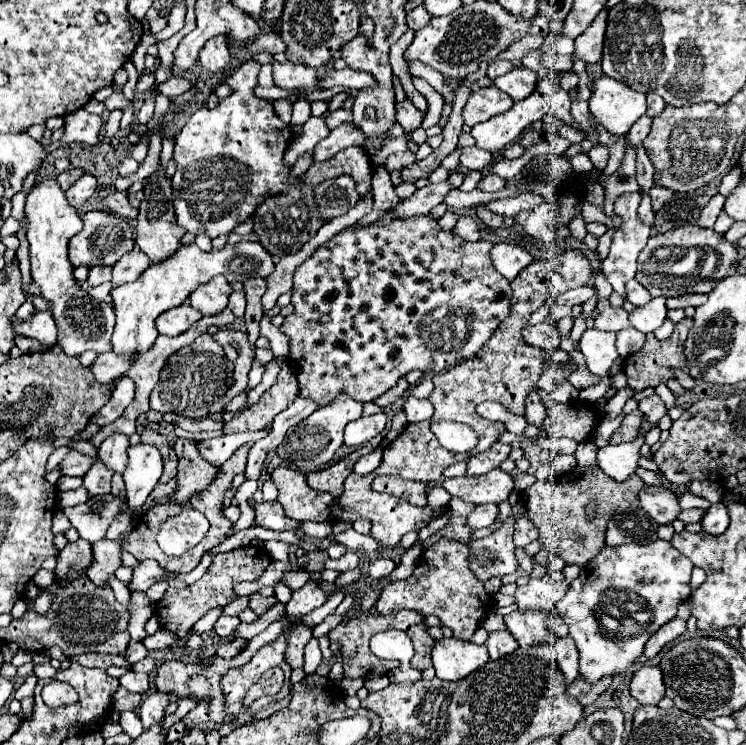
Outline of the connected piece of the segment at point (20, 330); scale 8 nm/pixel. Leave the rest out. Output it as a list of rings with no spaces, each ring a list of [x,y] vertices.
[[[39,311],[30,320],[12,326],[16,327],[16,335],[28,335],[46,345],[57,342],[57,326],[50,311]]]

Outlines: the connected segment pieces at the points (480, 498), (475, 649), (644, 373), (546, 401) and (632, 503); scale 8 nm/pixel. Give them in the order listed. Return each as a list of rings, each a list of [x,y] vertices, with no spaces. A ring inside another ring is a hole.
[[[494,469],[478,479],[468,479],[468,477],[444,479],[442,487],[452,497],[460,497],[462,501],[468,501],[472,505],[484,505],[484,503],[500,505],[502,501],[508,499],[514,483],[508,473],[504,473],[502,469]]]
[[[454,637],[436,641],[432,649],[436,677],[444,681],[464,679],[464,675],[480,669],[482,663],[488,659],[490,657],[486,645],[476,645],[472,641],[462,641]]]
[[[684,317],[676,323],[674,333],[666,341],[658,341],[648,335],[646,345],[624,359],[624,371],[628,375],[628,387],[634,391],[656,387],[672,379],[674,367],[684,367],[684,341],[692,329],[692,319]]]
[[[538,389],[538,395],[546,409],[544,431],[550,437],[568,437],[582,443],[592,437],[594,429],[602,421],[602,411],[592,403],[558,403],[544,389]]]
[[[574,467],[570,473],[560,477],[550,477],[548,481],[536,481],[526,491],[522,491],[522,501],[528,509],[528,519],[538,529],[538,541],[550,557],[562,557],[566,565],[582,567],[600,547],[605,546],[605,532],[608,519],[614,513],[624,513],[638,507],[636,493],[644,487],[638,475],[630,475],[626,481],[618,483],[608,479],[600,467]],[[588,503],[596,505],[596,515],[590,519],[586,513]]]

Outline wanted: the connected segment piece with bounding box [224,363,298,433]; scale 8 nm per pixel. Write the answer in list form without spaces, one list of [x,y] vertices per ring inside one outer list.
[[[284,363],[276,383],[264,391],[260,401],[252,405],[242,415],[234,417],[224,425],[224,433],[240,433],[240,431],[262,431],[272,419],[284,411],[298,395],[298,379],[296,371],[290,363]]]

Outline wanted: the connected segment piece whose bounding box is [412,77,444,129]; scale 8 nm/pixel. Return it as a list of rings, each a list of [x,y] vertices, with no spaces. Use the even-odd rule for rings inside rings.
[[[412,77],[414,81],[414,87],[426,97],[428,101],[428,113],[422,121],[422,129],[430,129],[432,125],[436,125],[440,121],[440,115],[442,115],[442,107],[444,107],[444,97],[440,93],[436,93],[428,81],[424,79],[418,79],[418,77]]]

